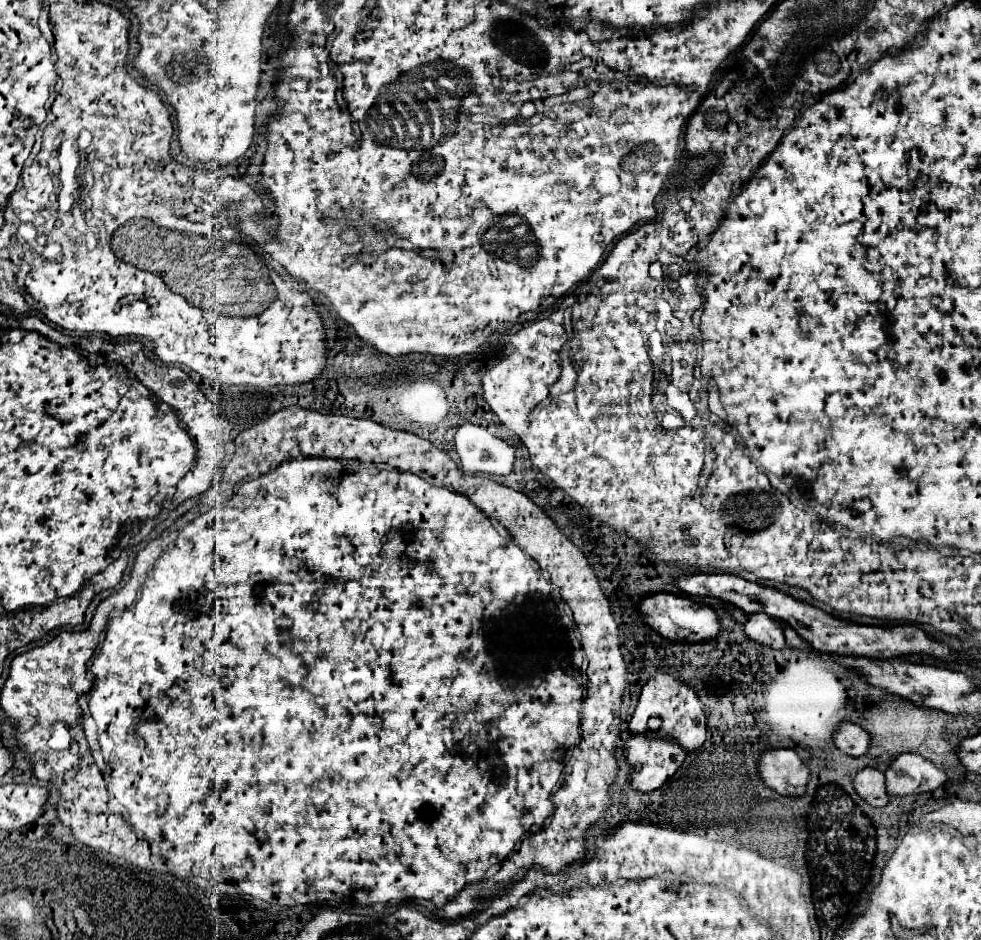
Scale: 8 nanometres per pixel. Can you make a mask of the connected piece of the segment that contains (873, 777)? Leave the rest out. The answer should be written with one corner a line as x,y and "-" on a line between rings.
866,767
858,771
854,777
854,789
872,807
884,807
890,801
884,787
884,773
878,769

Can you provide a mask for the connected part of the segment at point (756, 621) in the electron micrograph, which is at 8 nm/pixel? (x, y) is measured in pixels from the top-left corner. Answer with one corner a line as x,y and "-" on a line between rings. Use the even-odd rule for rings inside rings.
754,613
750,617
750,621
744,625
744,635
748,639
754,639
754,643
762,643
766,647
772,647
772,649
784,649
786,647
786,641
784,641
784,633
782,633
782,627
768,615
760,615
760,613

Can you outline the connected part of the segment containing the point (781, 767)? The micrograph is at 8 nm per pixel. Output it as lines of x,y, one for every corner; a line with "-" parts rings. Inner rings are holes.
766,749
758,757
758,777
778,795
798,797
806,791
810,771
792,749

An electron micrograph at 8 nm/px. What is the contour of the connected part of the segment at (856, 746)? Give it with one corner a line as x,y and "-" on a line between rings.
844,721
836,731
834,731
834,743
840,751
852,755
852,757
860,757
868,751
870,747
870,735
856,723

